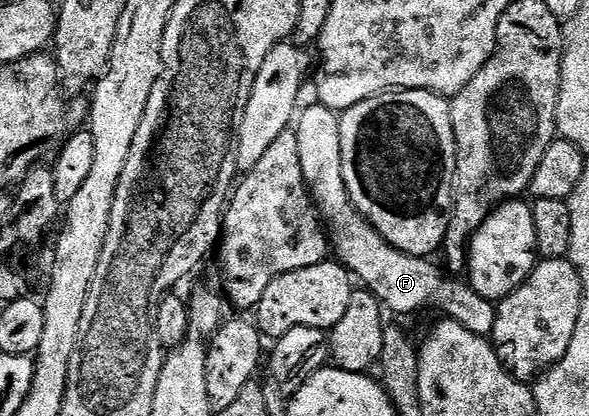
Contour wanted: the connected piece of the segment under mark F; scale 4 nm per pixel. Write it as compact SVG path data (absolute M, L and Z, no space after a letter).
M321 105L303 106L296 115L296 141L300 149L300 169L315 208L326 228L329 246L341 263L365 290L377 297L387 312L410 315L421 307L439 307L447 319L455 319L471 333L493 336L497 308L491 300L480 297L469 282L441 275L426 257L397 251L356 209L344 185L344 165L340 161L339 116Z

